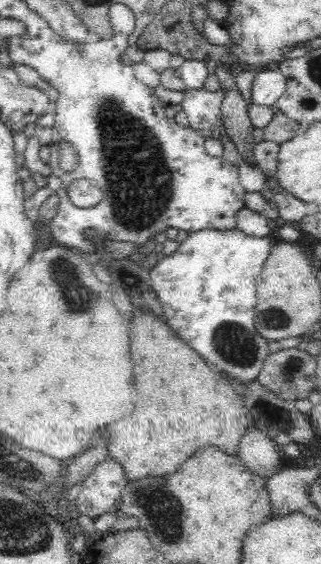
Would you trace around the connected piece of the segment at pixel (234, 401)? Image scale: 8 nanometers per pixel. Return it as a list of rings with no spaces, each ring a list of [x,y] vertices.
[[[136,313],[132,319],[132,363],[134,363],[134,413],[128,421],[114,423],[114,431],[108,437],[109,458],[118,463],[128,483],[142,481],[144,477],[174,475],[176,469],[190,459],[198,449],[194,447],[216,447],[221,453],[240,455],[240,441],[252,425],[249,411],[242,398],[234,392],[230,381],[222,373],[204,363],[204,359],[176,337],[169,325],[150,313]]]

